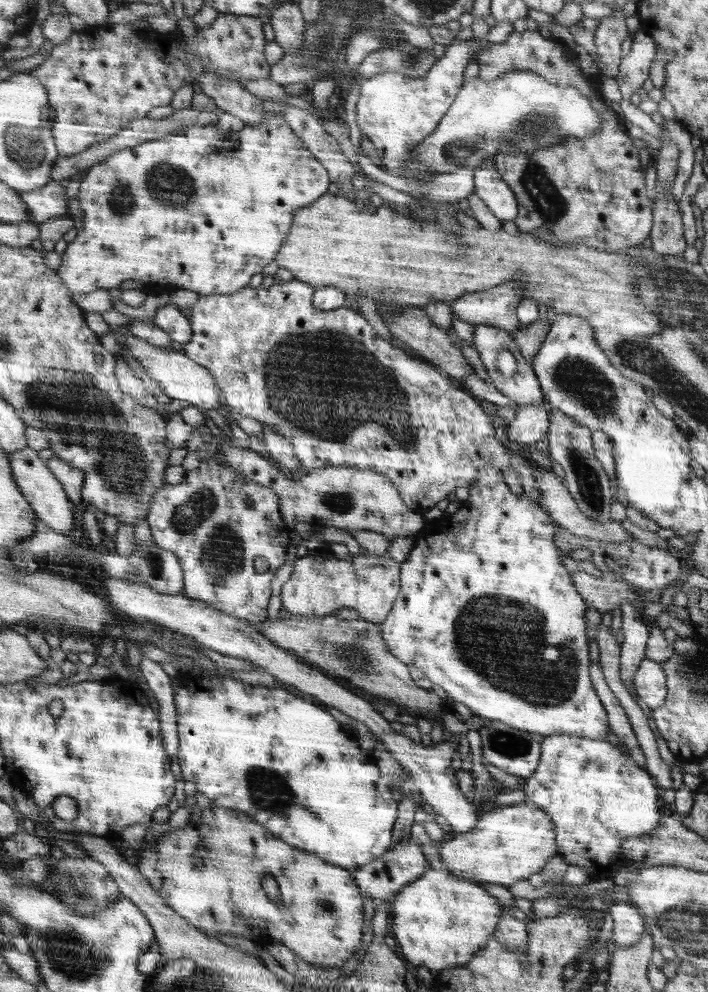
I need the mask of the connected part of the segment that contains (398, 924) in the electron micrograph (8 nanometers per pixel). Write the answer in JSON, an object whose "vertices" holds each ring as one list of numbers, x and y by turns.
{"vertices":[[428,868,425,873,408,883,391,900,392,905,392,934,400,946,400,952,410,964,416,967,424,966,435,976,447,970,463,969,468,961,472,960,478,952,486,948,486,944,495,935,496,922,510,914,505,910,500,901,486,891,482,885,473,880,449,875,446,870]]}

